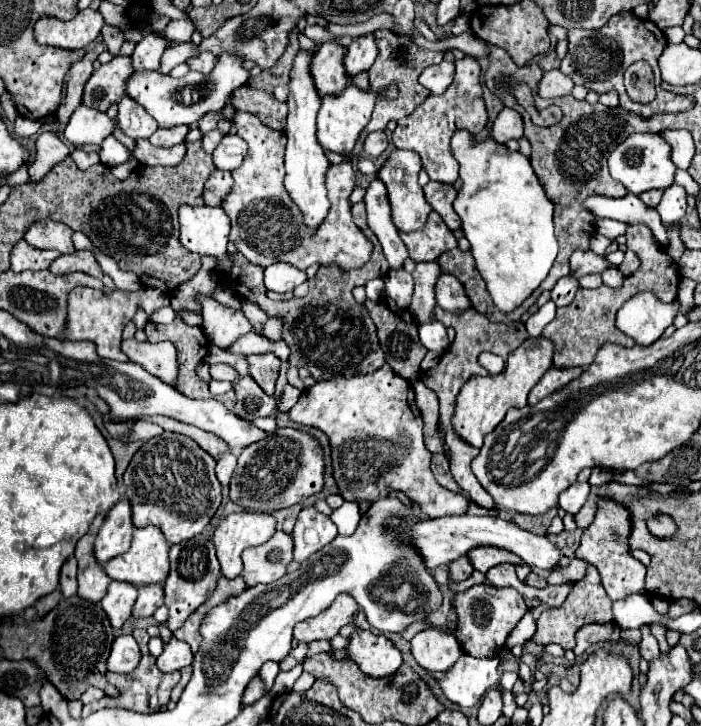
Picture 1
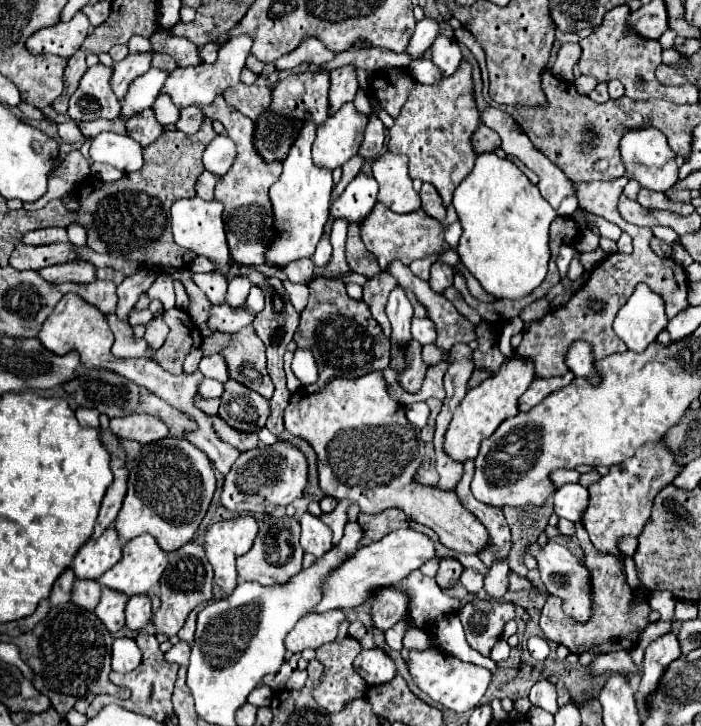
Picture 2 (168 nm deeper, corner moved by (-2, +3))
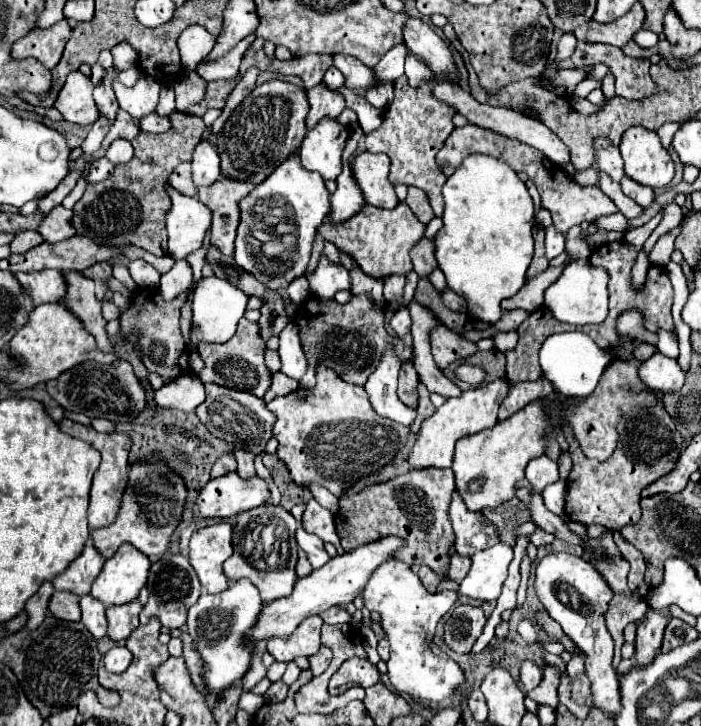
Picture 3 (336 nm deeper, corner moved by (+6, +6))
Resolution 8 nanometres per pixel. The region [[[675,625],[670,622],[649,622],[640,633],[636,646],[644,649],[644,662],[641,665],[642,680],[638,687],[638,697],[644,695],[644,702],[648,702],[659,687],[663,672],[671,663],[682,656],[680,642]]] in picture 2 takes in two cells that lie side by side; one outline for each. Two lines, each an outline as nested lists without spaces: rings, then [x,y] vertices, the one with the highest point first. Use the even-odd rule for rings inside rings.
[[[659,620],[657,622],[649,622],[647,627],[644,628],[644,631],[640,633],[638,640],[636,641],[636,646],[645,651],[652,641],[656,641],[656,639],[662,637],[662,635],[674,631],[674,628],[675,625],[667,621]]]
[[[676,630],[652,641],[645,650],[644,662],[641,665],[642,680],[637,690],[638,697],[644,695],[644,702],[648,702],[651,696],[655,695],[663,672],[666,672],[670,664],[679,659],[680,656],[682,656],[682,650]]]

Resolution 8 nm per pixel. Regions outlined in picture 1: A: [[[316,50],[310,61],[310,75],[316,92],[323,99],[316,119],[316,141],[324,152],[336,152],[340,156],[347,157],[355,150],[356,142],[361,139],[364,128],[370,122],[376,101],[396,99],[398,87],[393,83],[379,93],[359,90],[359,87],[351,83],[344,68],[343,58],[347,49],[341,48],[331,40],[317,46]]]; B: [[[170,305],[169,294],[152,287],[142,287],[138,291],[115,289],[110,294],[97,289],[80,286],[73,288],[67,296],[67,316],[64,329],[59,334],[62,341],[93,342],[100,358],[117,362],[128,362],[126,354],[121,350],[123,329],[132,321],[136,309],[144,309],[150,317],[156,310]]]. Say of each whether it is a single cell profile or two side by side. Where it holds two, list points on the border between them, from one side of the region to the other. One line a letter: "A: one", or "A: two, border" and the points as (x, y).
A: two, border (350, 82), (339, 93), (322, 98)
B: one

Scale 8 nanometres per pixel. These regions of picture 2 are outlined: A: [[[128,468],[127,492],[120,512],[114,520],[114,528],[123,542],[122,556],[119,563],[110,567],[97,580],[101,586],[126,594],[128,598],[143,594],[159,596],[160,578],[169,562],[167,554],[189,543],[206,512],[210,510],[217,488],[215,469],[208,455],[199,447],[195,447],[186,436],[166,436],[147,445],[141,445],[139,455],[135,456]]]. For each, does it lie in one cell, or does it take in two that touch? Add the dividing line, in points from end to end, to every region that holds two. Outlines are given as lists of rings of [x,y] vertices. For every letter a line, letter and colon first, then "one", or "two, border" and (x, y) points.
A: two, border (123, 542), (130, 540), (138, 534), (148, 533), (153, 536), (167, 553)

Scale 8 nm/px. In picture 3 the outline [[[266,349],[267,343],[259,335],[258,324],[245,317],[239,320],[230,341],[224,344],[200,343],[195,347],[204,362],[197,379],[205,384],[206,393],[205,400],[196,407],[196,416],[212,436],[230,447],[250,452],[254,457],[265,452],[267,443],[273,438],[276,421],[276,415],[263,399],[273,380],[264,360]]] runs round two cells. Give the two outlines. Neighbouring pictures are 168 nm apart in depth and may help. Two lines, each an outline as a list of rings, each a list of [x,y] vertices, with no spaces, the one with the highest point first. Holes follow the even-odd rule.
[[[243,317],[239,320],[236,332],[230,341],[224,344],[200,343],[199,346],[195,347],[204,362],[204,368],[197,374],[197,379],[203,384],[218,384],[218,386],[249,392],[253,396],[263,398],[273,380],[273,375],[264,360],[266,349],[267,343],[262,335],[259,335],[258,324]]]
[[[212,383],[205,384],[205,393],[205,400],[195,410],[201,425],[207,428],[212,436],[230,447],[248,451],[254,457],[264,453],[267,443],[273,438],[273,426],[276,421],[276,415],[267,407],[264,399],[249,392]]]

